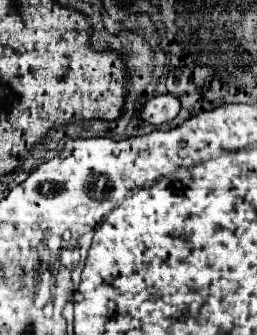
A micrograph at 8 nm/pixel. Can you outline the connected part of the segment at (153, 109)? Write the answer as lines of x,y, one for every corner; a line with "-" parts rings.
156,95
152,97
142,111
142,119
152,125
166,125
180,113
180,99
176,95

